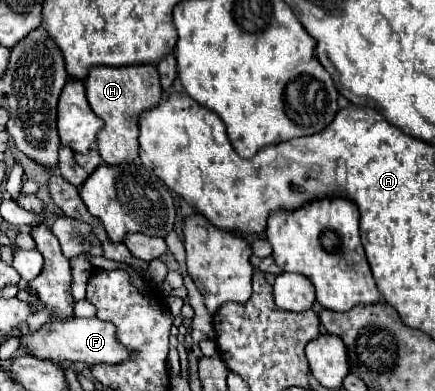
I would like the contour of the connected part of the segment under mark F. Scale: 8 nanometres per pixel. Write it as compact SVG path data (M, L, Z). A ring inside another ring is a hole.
M80 317L80 319L70 319L70 321L54 321L54 325L44 325L42 329L34 333L26 333L20 339L20 345L26 345L30 355L50 359L56 363L62 361L82 361L86 365L98 365L98 363L108 363L108 365L120 365L128 361L130 357L136 357L134 351L126 349L118 337L116 337L116 325L110 321L100 321L98 317Z

